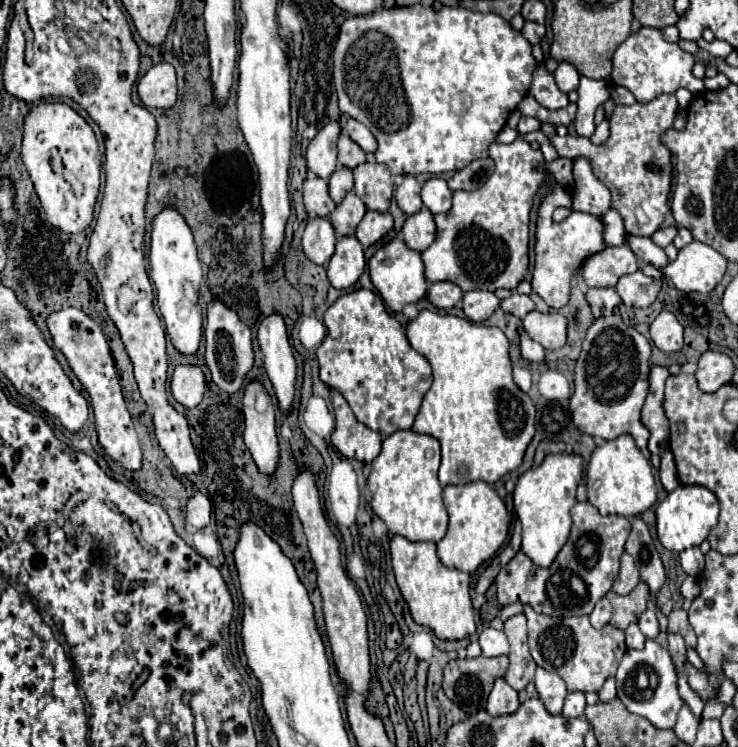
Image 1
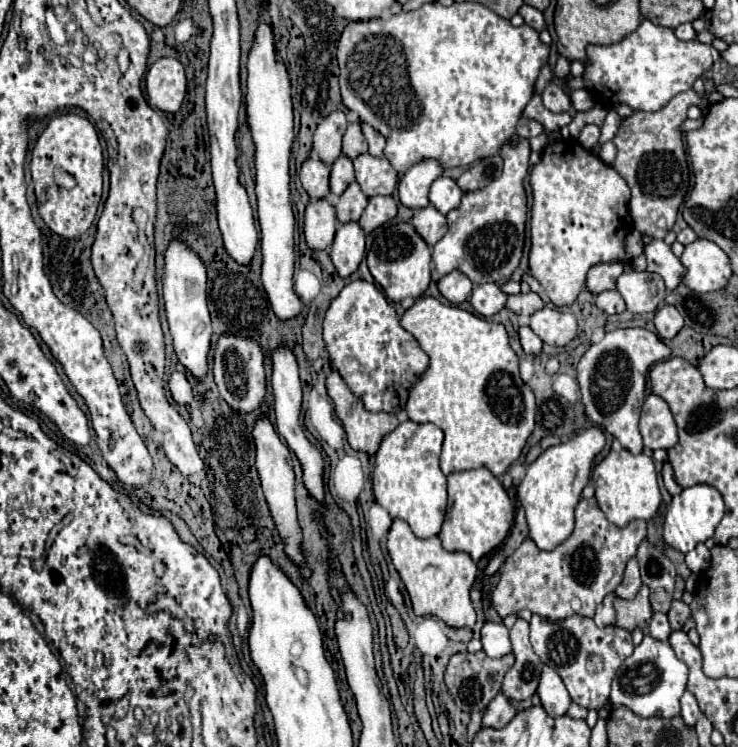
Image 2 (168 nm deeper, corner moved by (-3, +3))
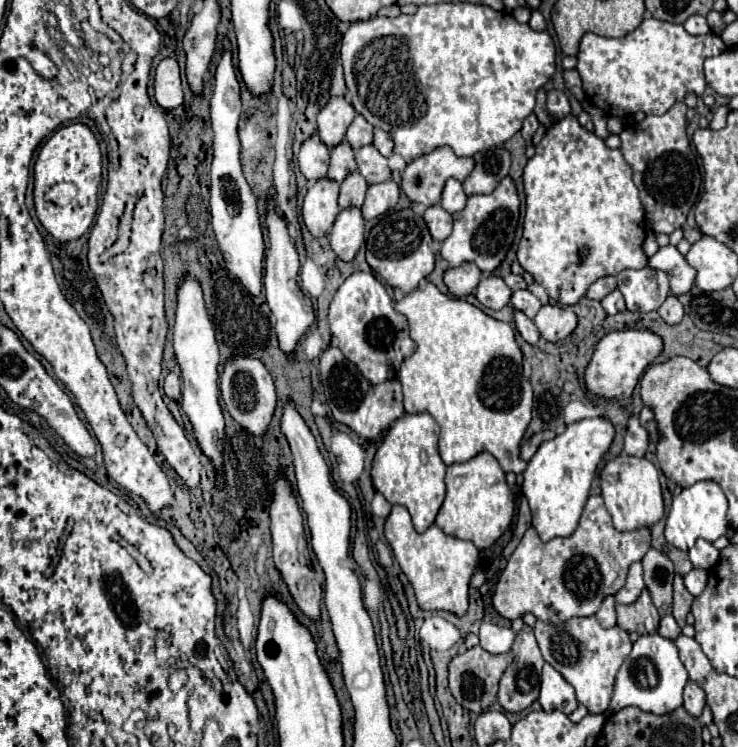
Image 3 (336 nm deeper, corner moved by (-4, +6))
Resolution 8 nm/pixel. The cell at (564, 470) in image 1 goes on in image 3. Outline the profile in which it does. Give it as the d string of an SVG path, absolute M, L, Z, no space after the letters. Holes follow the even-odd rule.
M588 418L566 426L560 436L540 444L538 452L524 470L522 492L532 510L532 526L536 528L542 542L552 538L566 538L576 530L598 464L610 448L612 440L614 428L608 420Z

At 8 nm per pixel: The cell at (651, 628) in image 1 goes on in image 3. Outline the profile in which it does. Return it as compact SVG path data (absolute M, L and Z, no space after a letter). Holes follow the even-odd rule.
M662 616L660 618L660 626L658 626L658 634L660 636L664 636L664 638L668 638L668 640L676 640L676 636L680 634L680 628L678 628L678 624L676 624L676 620L674 620L674 616Z

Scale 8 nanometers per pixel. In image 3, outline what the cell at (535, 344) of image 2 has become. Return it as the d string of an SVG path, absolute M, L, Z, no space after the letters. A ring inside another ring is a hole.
M514 312L514 320L516 320L516 328L522 334L522 338L528 344L536 344L538 338L540 338L540 334L538 334L538 328L534 326L534 322L530 318L526 318L522 312Z

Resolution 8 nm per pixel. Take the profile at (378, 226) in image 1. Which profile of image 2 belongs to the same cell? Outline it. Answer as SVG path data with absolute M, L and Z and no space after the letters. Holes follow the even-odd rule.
M375 195L369 197L369 203L359 219L359 225L363 227L363 231L373 231L379 225L383 225L385 221L391 221L397 215L397 205L395 199L391 195Z

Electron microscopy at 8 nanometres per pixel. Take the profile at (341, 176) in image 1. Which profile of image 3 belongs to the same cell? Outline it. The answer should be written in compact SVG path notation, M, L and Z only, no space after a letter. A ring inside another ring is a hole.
M344 140L336 148L330 148L330 170L328 178L334 182L342 182L348 174L356 172L356 160L354 160L354 150L350 144Z

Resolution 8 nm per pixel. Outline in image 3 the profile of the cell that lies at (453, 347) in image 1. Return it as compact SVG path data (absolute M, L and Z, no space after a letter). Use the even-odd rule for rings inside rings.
M426 282L420 288L416 288L414 292L406 294L404 300L396 302L394 308L408 318L410 336L416 342L416 352L410 358L404 360L404 364L400 366L400 372L398 372L398 380L402 382L402 392L404 392L404 408L406 408L408 414L428 412L440 424L440 458L442 458L442 452L444 452L444 464L450 466L450 464L456 464L456 462L468 462L470 458L474 458L480 452L490 452L500 462L504 472L514 472L514 474L524 472L526 462L520 460L520 442L522 442L524 432L526 432L526 428L530 424L530 418L532 418L532 386L530 386L530 382L526 382L522 378L522 352L520 352L520 348L518 348L516 340L514 340L512 326L506 324L506 322L490 318L488 314L484 314L482 310L478 310L476 306L472 306L472 304L468 304L464 300L458 300L458 298L442 294L432 282Z

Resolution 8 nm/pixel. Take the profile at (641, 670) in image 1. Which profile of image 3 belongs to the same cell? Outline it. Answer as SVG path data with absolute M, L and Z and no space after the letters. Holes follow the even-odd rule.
M644 634L634 642L632 652L616 674L614 694L610 700L610 712L618 712L626 706L638 706L644 712L668 714L682 706L682 690L688 682L688 672L678 658L678 650L672 640L660 634Z

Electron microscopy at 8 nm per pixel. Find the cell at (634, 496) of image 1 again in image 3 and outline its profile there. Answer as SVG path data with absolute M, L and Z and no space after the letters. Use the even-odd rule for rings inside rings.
M618 454L614 460L606 462L606 466L602 468L600 488L602 488L604 504L612 516L614 528L620 532L650 528L664 516L665 505L660 485L660 471L646 458Z

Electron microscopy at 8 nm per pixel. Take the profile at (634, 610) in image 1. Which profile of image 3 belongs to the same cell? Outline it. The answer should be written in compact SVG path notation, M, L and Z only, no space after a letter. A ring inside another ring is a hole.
M646 588L634 604L616 604L616 612L618 612L618 626L624 628L626 632L650 634L658 628L660 616Z

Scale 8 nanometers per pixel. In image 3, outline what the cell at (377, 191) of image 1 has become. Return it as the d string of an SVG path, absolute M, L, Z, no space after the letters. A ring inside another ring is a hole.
M374 146L358 148L356 150L356 164L358 164L358 172L364 176L364 180L368 184L386 182L392 176L392 170L388 168L388 160Z

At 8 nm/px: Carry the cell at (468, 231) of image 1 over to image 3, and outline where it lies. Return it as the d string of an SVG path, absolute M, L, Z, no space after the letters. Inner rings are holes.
M506 176L498 182L494 192L468 196L466 208L460 212L454 212L452 216L454 216L454 230L442 242L442 248L440 248L442 258L448 262L450 268L460 266L464 262L472 262L482 272L494 272L502 264L502 260L506 258L514 242L516 224L520 216L520 198L518 198L514 180Z

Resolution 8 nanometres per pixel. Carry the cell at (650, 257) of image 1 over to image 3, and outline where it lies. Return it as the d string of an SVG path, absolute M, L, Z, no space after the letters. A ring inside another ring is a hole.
M662 246L650 260L648 266L662 270L670 278L672 294L686 294L694 286L696 270L686 262L686 258L676 250L676 246Z

